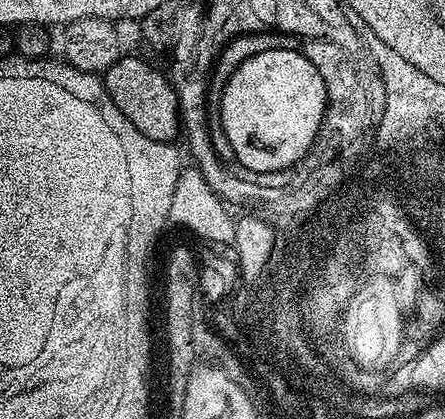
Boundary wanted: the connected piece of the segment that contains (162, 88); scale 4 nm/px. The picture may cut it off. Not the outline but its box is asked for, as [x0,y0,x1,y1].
[102,54,180,143]

